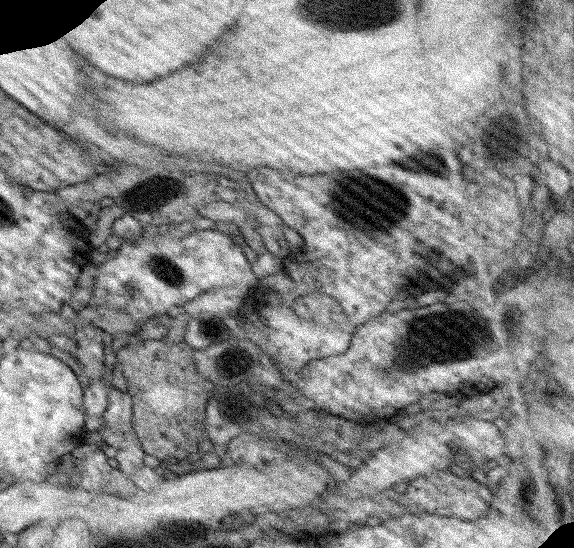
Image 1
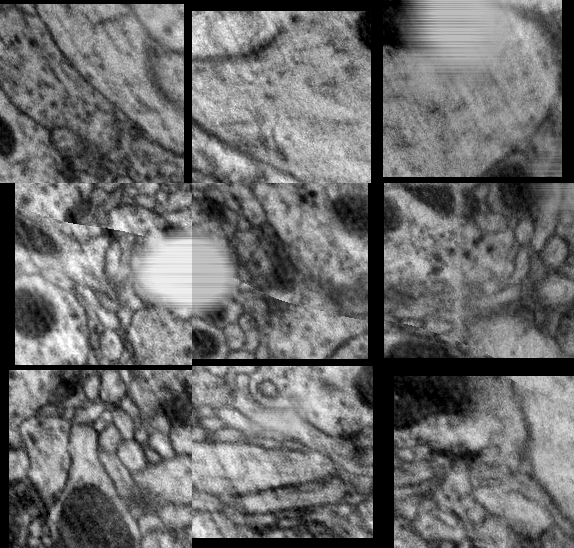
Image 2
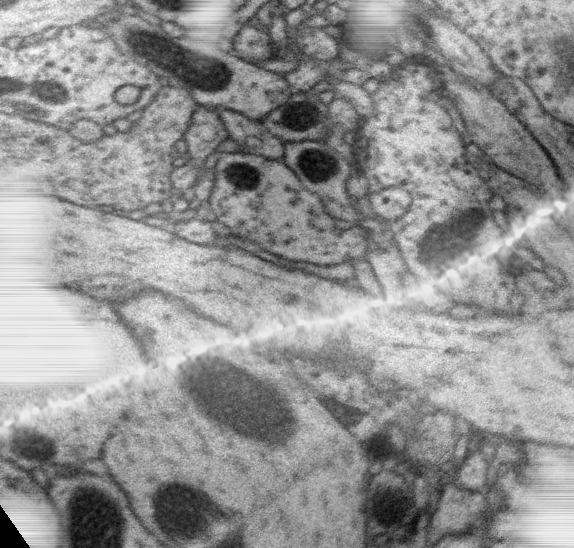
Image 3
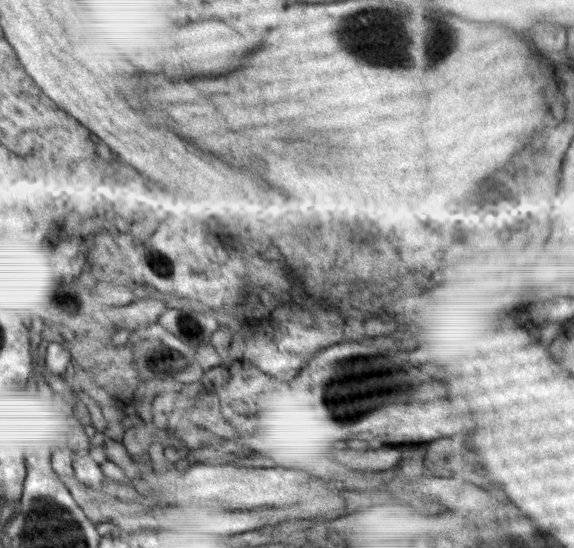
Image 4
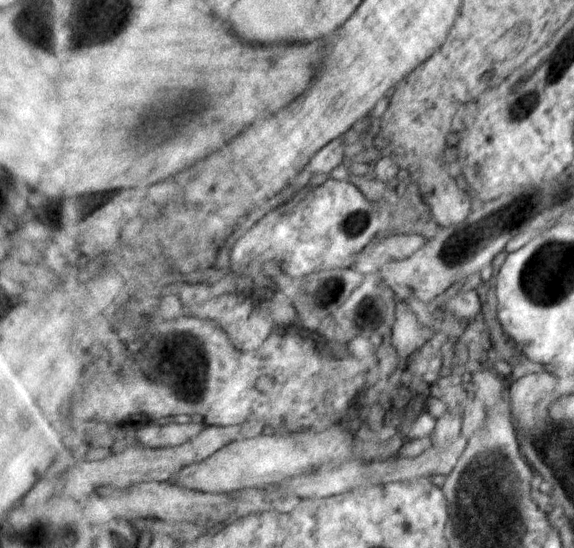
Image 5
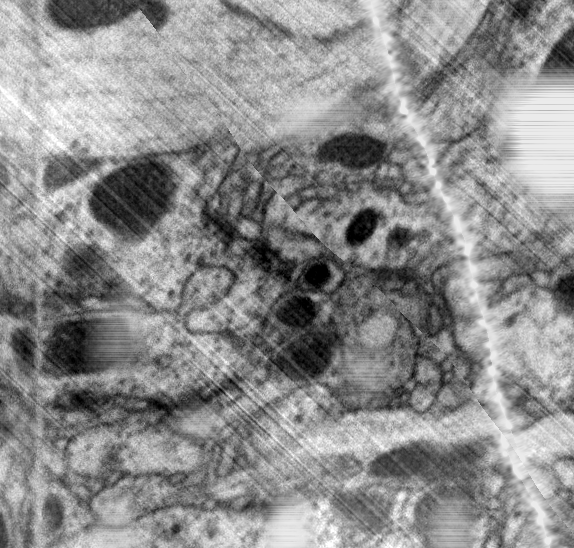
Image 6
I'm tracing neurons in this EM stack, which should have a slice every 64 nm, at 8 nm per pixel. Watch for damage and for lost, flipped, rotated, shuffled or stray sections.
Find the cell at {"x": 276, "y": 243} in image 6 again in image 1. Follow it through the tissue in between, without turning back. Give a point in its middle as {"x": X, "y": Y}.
{"x": 223, "y": 302}

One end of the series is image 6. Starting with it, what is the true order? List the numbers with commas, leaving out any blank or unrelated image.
6, 1, 2, 4, 5, 3

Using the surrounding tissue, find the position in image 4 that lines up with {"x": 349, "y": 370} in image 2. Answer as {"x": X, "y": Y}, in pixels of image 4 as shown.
{"x": 319, "y": 385}

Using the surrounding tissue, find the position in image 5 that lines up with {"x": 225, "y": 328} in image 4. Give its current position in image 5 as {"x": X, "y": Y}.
{"x": 298, "y": 291}

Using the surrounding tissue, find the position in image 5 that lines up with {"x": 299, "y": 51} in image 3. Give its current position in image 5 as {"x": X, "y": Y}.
{"x": 429, "y": 338}

